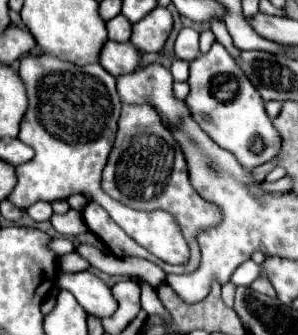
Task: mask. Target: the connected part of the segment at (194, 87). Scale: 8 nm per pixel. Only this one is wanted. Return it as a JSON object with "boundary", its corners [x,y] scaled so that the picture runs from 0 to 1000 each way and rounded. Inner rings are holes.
{"boundary":[[[721,125],[695,161],[641,185],[634,257],[628,316],[648,352],[742,442],[782,454],[822,501],[842,507],[936,460],[943,406],[889,334],[889,299],[856,275],[842,239],[829,239],[815,209],[735,125]]]}

